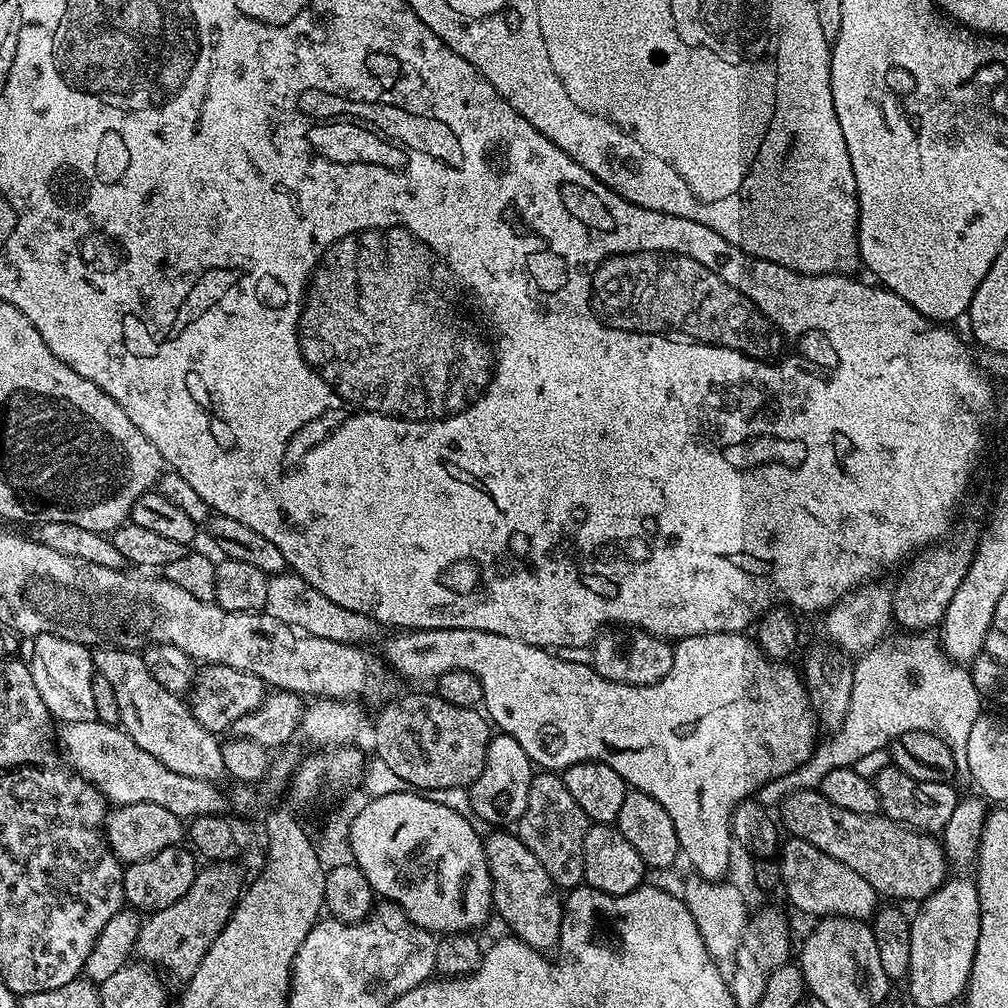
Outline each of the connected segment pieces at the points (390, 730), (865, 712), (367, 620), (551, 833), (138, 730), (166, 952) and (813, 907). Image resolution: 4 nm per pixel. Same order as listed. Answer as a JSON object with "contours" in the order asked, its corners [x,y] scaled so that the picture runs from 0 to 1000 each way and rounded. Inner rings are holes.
{"contours":[[[[409,687],[406,690],[394,689],[374,705],[378,706],[374,708],[373,719],[369,722],[369,738],[373,741],[371,750],[383,756],[405,778],[406,783],[420,784],[425,788],[442,781],[463,783],[474,772],[474,768],[478,768],[486,733],[485,715],[479,705],[450,700],[438,690],[425,687]]],[[[893,629],[890,635],[884,633],[874,635],[848,656],[845,672],[847,681],[843,688],[843,704],[839,708],[837,721],[824,731],[825,735],[822,738],[814,737],[799,758],[792,760],[776,772],[757,778],[752,787],[753,797],[770,800],[783,786],[796,782],[813,783],[815,772],[819,772],[823,764],[846,761],[859,748],[866,747],[872,742],[880,743],[886,735],[900,725],[921,725],[923,728],[936,731],[938,737],[943,739],[945,743],[955,744],[959,740],[963,721],[974,709],[972,703],[974,691],[966,681],[961,664],[949,661],[941,655],[932,634],[925,629]]],[[[279,569],[267,574],[264,607],[265,610],[276,613],[276,617],[300,627],[307,627],[309,631],[327,633],[327,637],[363,641],[367,635],[375,634],[379,627],[379,620],[371,613],[355,609],[351,605],[343,605],[343,601],[335,601],[335,597],[327,597],[323,589],[312,585],[308,577],[293,569]]],[[[548,764],[533,765],[526,776],[522,804],[514,814],[514,828],[526,847],[538,855],[553,882],[566,883],[579,877],[579,836],[584,820],[585,814],[577,800],[562,784],[559,769]]],[[[99,641],[91,647],[91,657],[98,671],[109,677],[109,682],[117,692],[119,718],[123,725],[132,736],[141,740],[141,744],[145,744],[145,748],[153,748],[153,752],[157,752],[157,756],[161,756],[169,764],[193,774],[214,776],[217,770],[223,769],[218,743],[219,735],[199,720],[192,712],[189,701],[184,695],[182,698],[179,695],[182,693],[176,688],[165,685],[165,681],[157,681],[157,677],[153,677],[149,665],[145,665],[145,657],[138,646],[124,645],[114,641]]],[[[230,853],[203,856],[195,864],[188,883],[185,883],[185,887],[181,887],[173,899],[165,899],[165,903],[150,906],[140,916],[134,947],[139,947],[143,951],[140,953],[151,958],[159,955],[169,967],[176,968],[179,974],[186,974],[196,962],[204,942],[208,942],[224,919],[240,888],[238,865],[232,858]]],[[[783,830],[775,840],[772,856],[777,882],[794,904],[808,907],[812,911],[837,909],[856,913],[862,912],[868,906],[871,886],[866,880],[848,867],[847,863],[836,859],[830,852],[823,851],[798,832]]]]}

